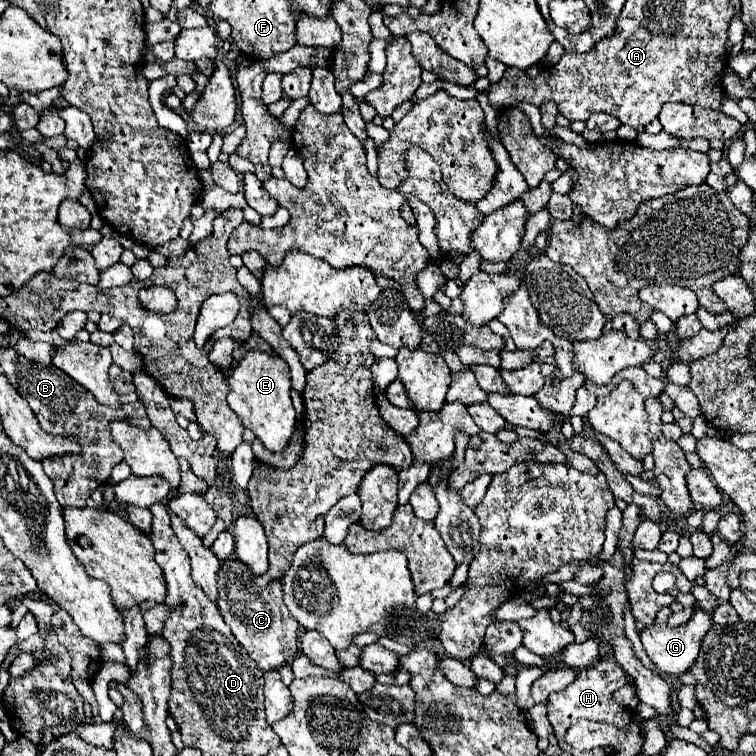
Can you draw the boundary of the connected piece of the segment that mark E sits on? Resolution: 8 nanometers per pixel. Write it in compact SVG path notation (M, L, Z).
M248 351L244 359L234 367L228 377L228 403L238 413L244 427L252 429L264 447L270 451L282 451L294 429L294 407L290 399L290 371L288 363L278 353Z

